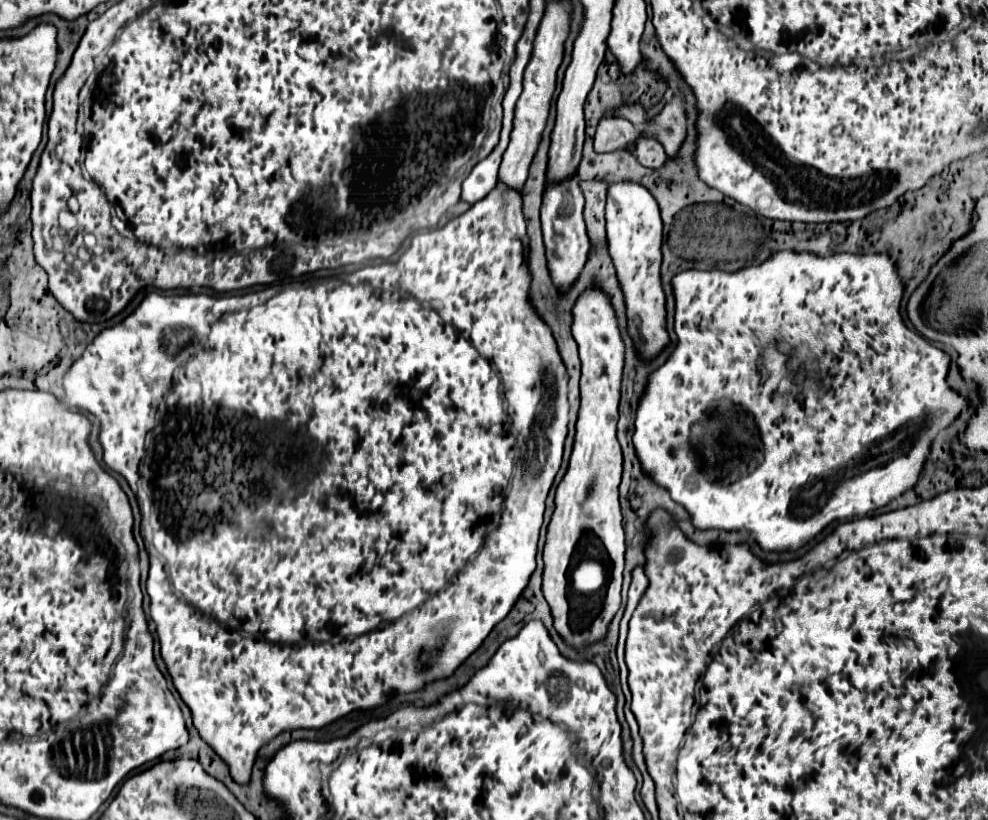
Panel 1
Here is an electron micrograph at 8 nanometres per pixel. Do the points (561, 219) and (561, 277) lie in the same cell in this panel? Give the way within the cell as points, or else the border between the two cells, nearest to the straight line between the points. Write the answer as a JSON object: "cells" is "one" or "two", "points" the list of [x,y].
{"cells":"one","points":[[573,248]]}

